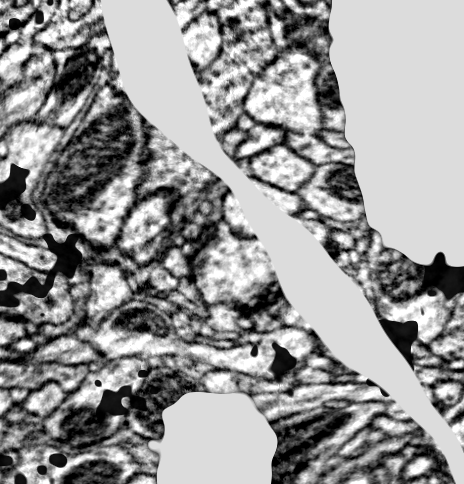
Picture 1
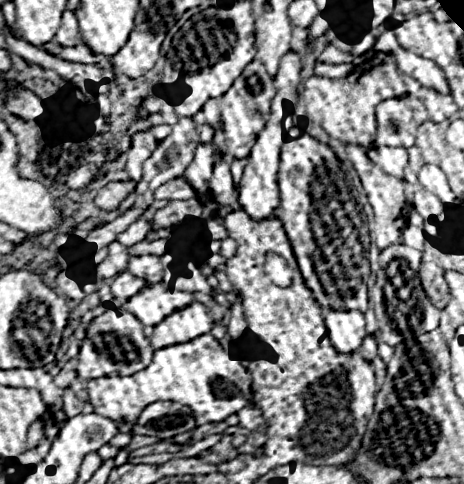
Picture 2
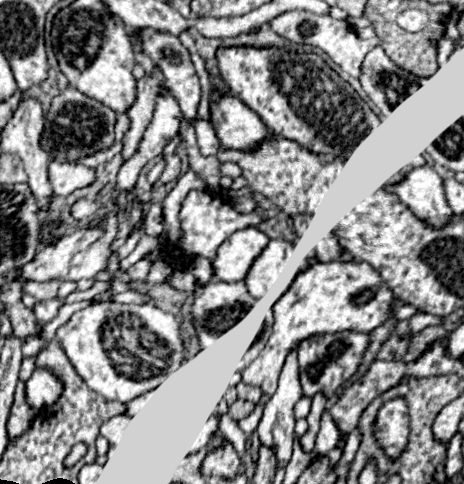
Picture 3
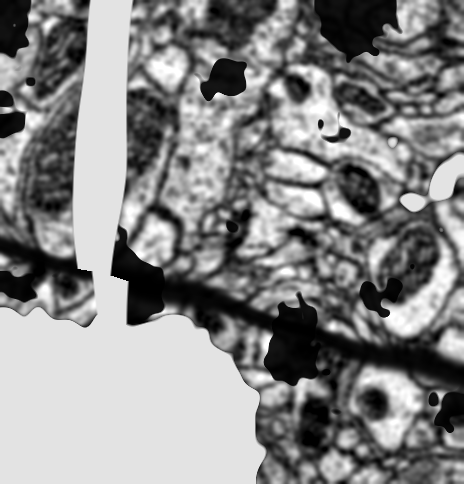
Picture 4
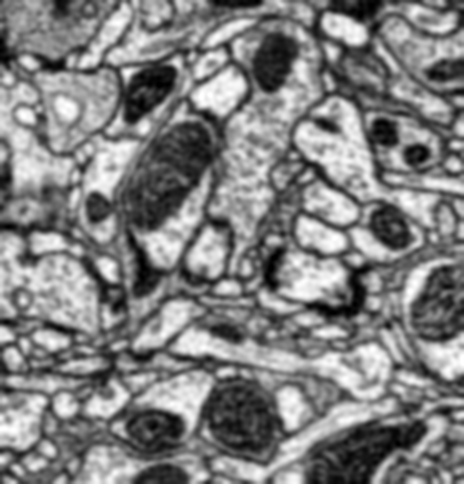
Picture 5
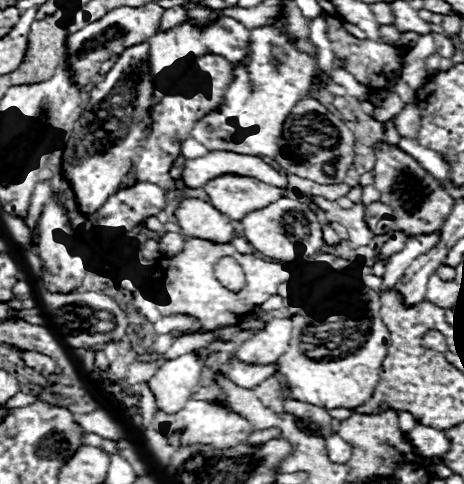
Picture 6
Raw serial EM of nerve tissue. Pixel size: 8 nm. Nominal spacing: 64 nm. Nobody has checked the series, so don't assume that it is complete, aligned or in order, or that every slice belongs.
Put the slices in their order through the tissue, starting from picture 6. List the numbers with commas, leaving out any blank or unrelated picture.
6, 1, 5, 3, 4, 2

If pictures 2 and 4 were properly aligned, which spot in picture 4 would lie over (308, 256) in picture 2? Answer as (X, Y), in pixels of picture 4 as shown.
(150, 162)

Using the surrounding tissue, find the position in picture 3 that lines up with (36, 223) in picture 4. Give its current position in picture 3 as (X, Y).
(254, 43)

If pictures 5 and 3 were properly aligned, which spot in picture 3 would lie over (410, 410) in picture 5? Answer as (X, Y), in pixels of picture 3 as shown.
(33, 285)

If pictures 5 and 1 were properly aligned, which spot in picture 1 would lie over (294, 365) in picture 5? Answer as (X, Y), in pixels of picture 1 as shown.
(215, 357)

